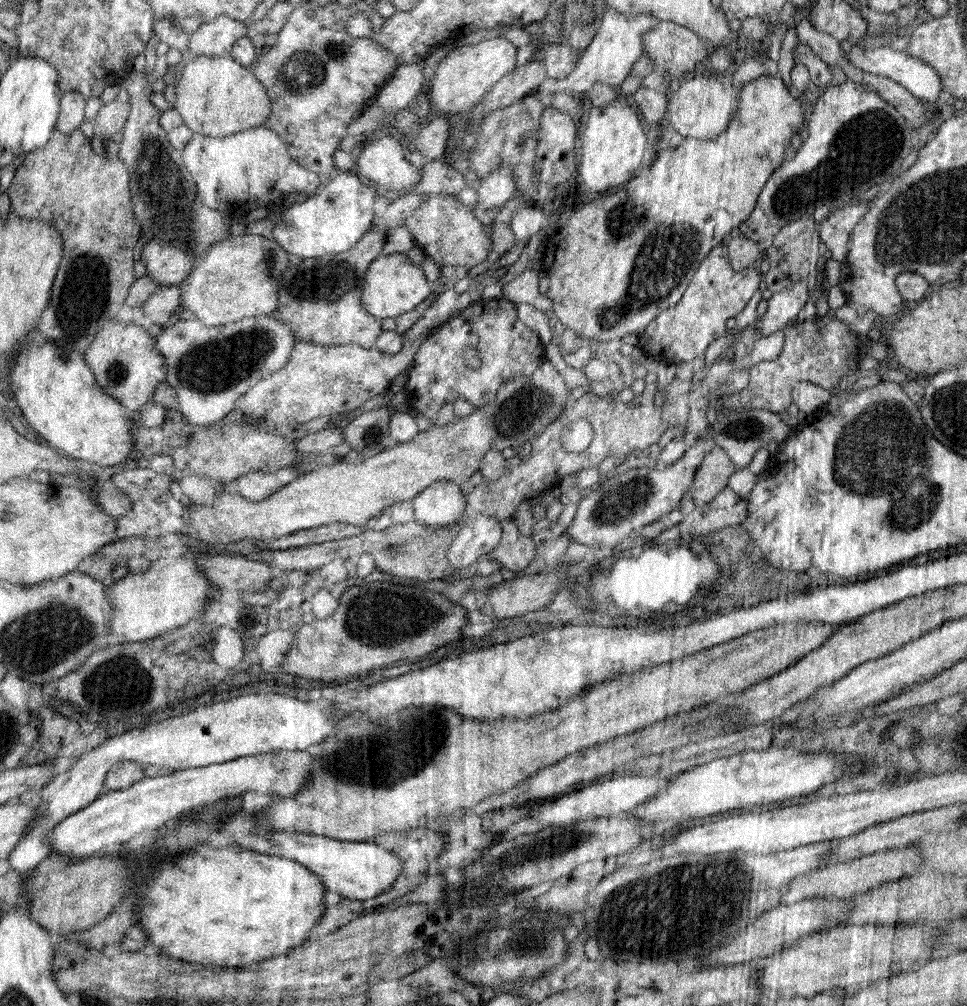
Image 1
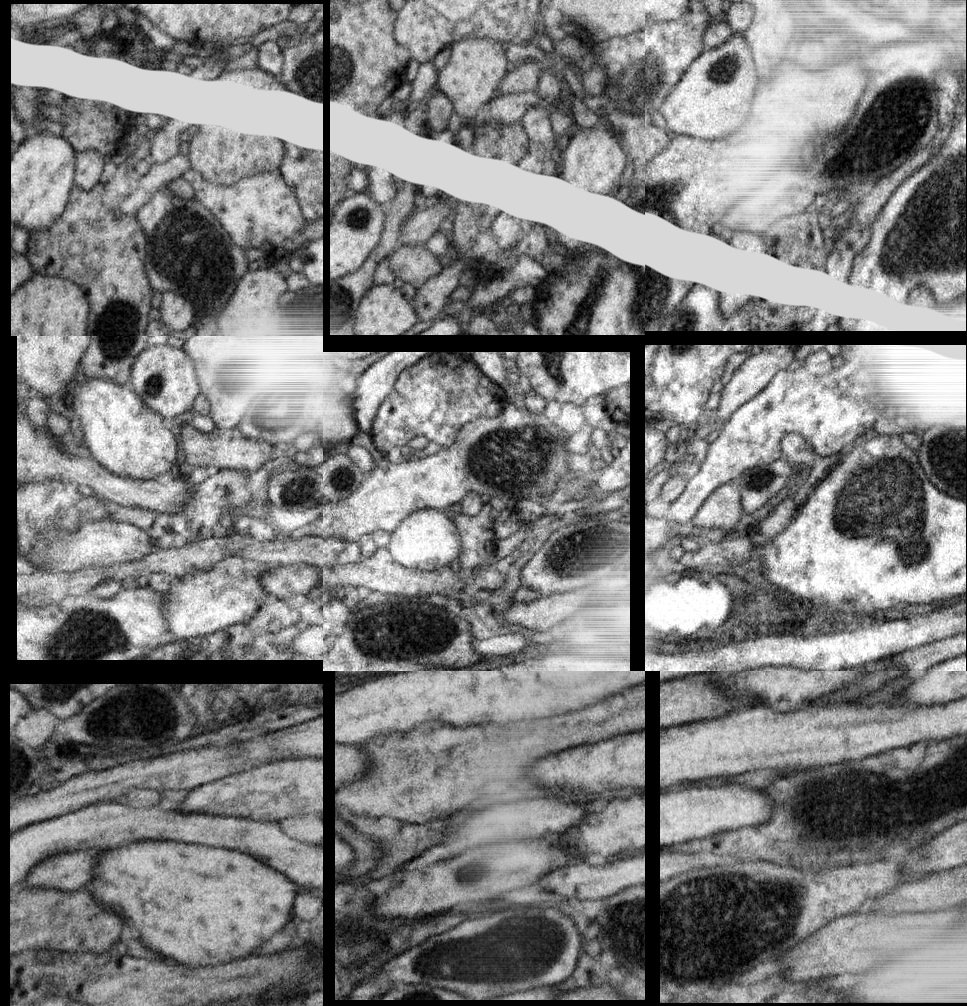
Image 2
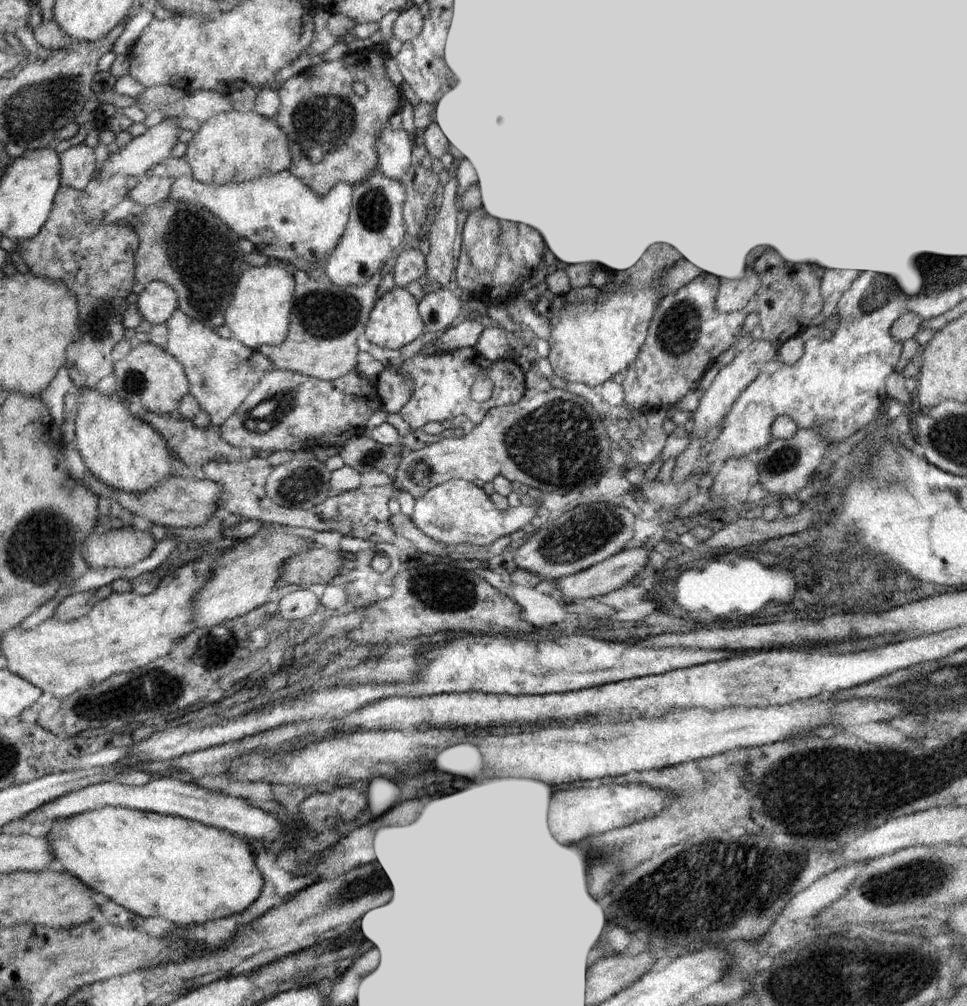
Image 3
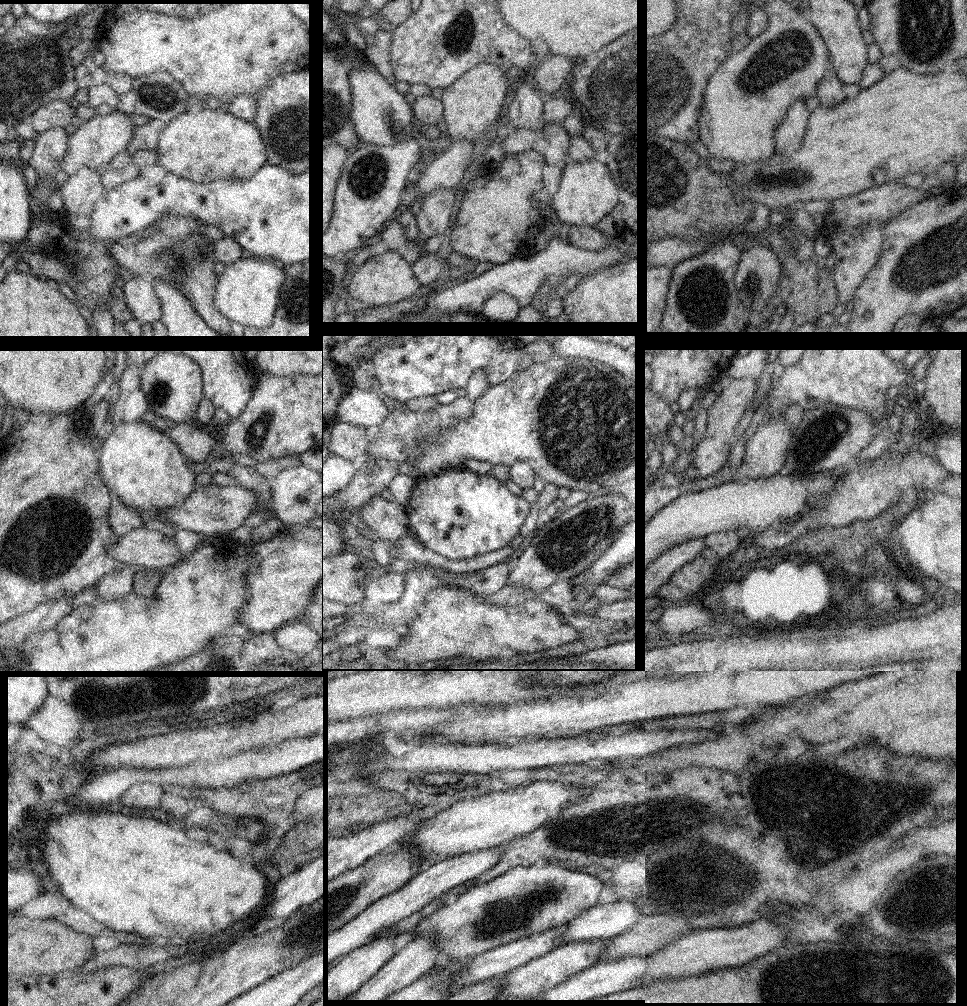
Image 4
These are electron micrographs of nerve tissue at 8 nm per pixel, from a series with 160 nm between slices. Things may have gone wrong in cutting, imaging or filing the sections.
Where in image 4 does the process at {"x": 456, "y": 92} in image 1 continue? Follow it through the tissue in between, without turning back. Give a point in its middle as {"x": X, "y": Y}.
{"x": 473, "y": 105}

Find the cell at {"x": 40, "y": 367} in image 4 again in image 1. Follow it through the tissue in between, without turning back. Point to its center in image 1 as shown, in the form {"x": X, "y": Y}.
{"x": 11, "y": 284}

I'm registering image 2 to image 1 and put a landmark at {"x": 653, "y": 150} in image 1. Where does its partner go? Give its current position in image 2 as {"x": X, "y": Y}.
{"x": 637, "y": 152}

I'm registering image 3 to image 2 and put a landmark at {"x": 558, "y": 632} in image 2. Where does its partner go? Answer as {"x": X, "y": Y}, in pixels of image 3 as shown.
{"x": 568, "y": 605}

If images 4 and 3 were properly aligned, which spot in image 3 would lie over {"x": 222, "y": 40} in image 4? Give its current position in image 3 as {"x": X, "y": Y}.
{"x": 253, "y": 50}

